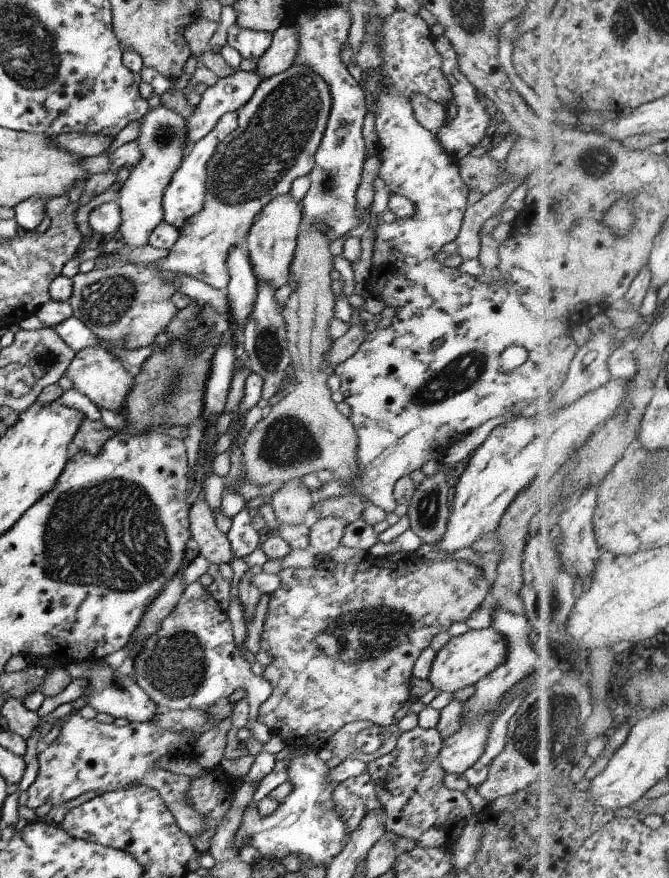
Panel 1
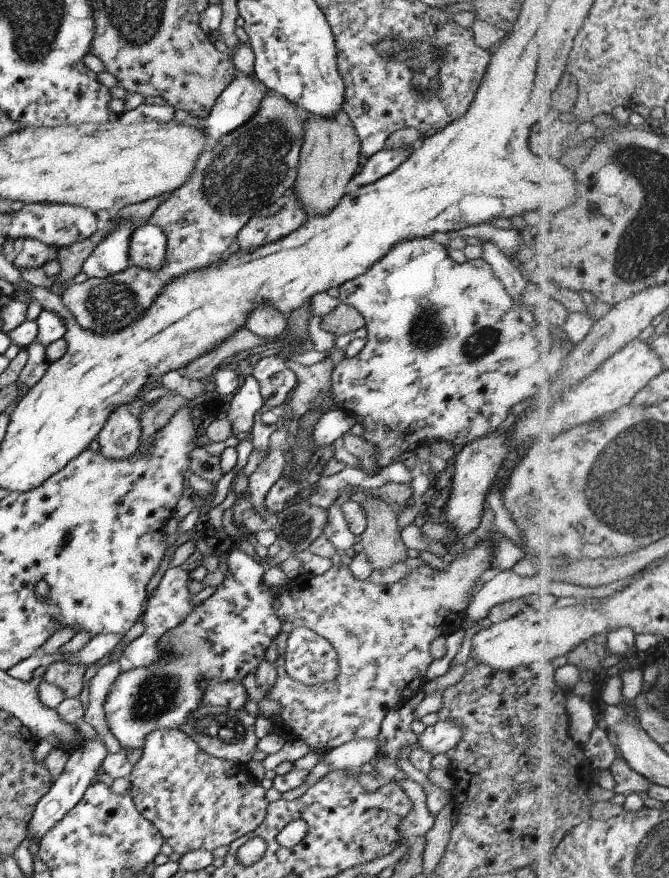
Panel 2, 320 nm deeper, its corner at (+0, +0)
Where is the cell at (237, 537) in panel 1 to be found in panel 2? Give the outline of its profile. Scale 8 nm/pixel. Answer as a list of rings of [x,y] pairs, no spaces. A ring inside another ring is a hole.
[[[237,547],[228,554],[225,564],[225,577],[220,585],[215,587],[214,593],[195,605],[177,626],[166,630],[166,633],[158,638],[160,659],[146,667],[127,665],[107,691],[103,701],[104,719],[107,730],[117,740],[121,752],[131,748],[142,748],[145,737],[151,731],[178,729],[187,720],[187,716],[203,706],[203,686],[200,685],[202,679],[240,682],[246,674],[253,673],[256,666],[265,660],[265,649],[281,630],[281,621],[273,608],[277,594],[272,595],[272,586],[263,582],[263,564],[239,551]]]

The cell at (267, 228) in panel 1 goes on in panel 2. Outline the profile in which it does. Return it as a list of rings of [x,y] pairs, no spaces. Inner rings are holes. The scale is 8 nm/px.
[[[260,305],[247,315],[244,327],[255,336],[274,338],[283,332],[286,324],[287,318],[280,312],[268,305]]]

